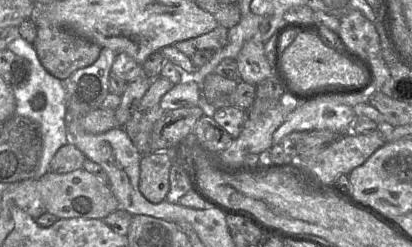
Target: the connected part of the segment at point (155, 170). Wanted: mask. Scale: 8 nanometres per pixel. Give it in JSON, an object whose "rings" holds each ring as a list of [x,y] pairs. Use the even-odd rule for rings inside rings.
{"rings":[[[162,150],[142,155],[139,190],[149,202],[158,204],[166,200],[174,160],[177,160],[177,150]]]}

